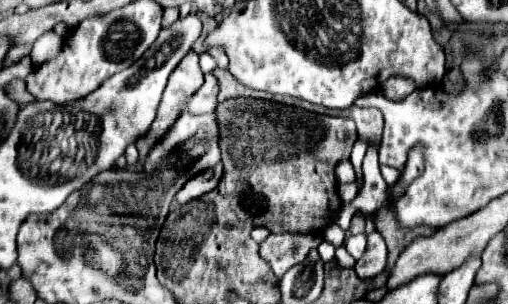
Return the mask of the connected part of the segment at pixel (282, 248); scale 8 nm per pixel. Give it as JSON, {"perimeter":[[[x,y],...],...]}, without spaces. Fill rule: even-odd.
{"perimeter":[[[280,233],[268,235],[264,243],[260,243],[260,257],[266,259],[274,273],[282,277],[292,265],[306,259],[308,251],[318,247],[320,235],[302,235],[302,233]]]}

